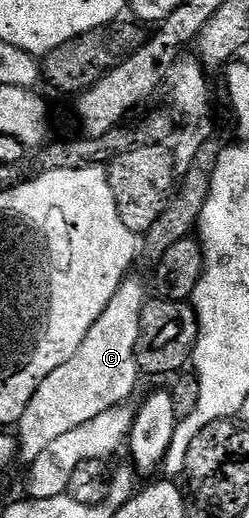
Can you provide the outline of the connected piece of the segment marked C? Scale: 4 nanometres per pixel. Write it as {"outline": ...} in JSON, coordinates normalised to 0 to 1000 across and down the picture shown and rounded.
{"outline":[[[538,531],[510,533],[466,569],[450,569],[434,593],[418,593],[402,616],[369,624],[337,662],[305,670],[305,685],[289,685],[273,701],[225,708],[225,716],[161,739],[64,822],[92,892],[137,890],[145,878],[161,878],[193,855],[241,847],[241,840],[273,840],[273,832],[369,817],[386,801],[418,801],[418,793],[518,776],[562,730],[546,670],[562,654],[562,608],[590,579],[582,546],[550,542]]]}

